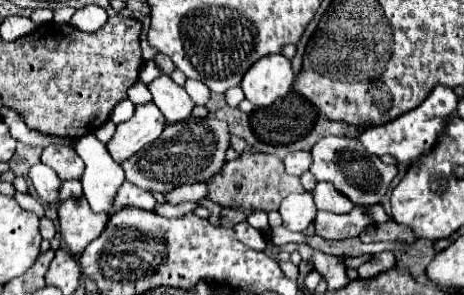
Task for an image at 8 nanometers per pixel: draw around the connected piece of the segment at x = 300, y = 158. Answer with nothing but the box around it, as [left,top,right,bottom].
[283,152,311,176]

